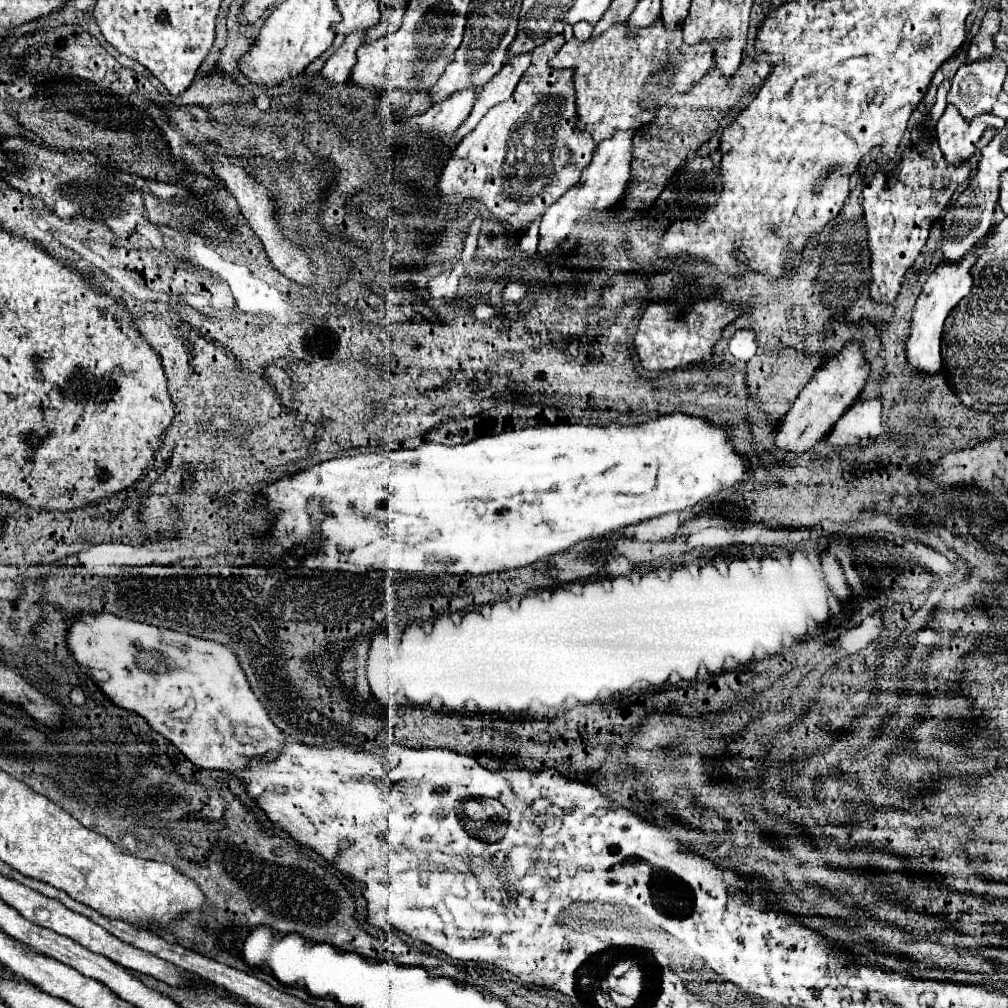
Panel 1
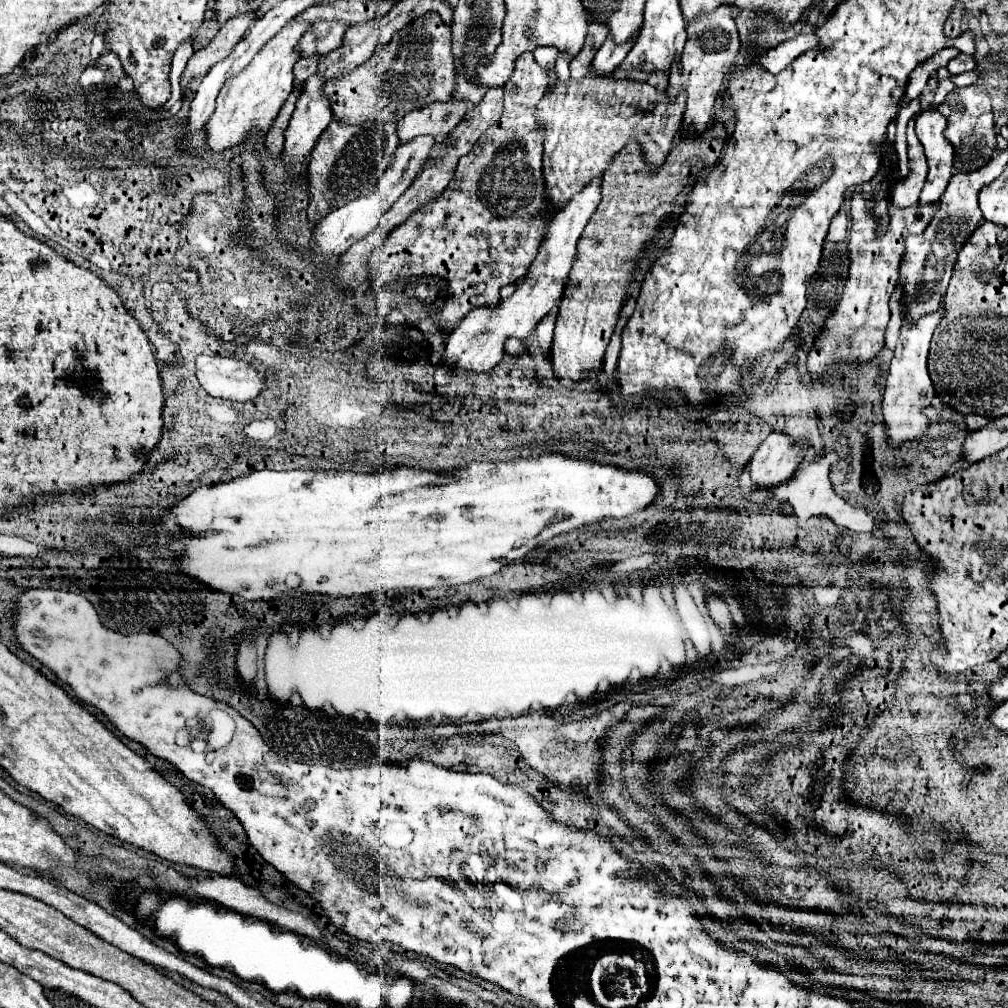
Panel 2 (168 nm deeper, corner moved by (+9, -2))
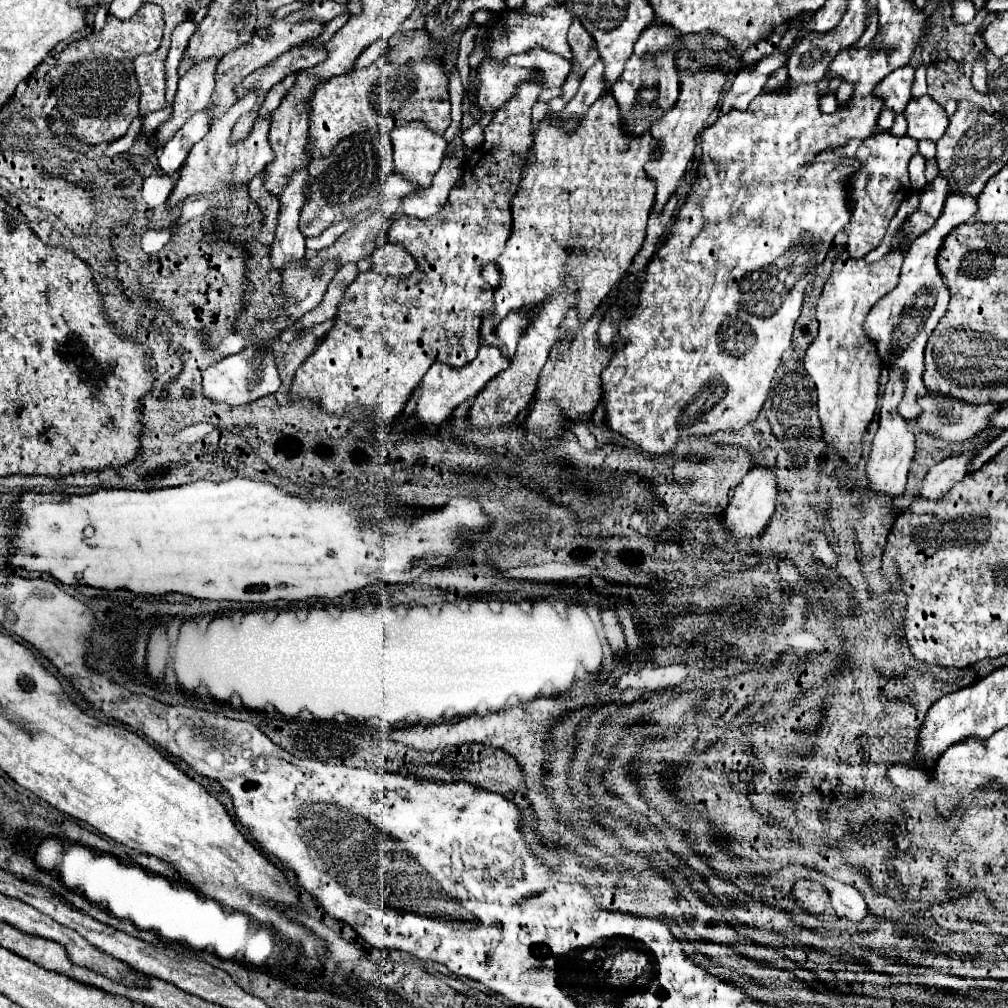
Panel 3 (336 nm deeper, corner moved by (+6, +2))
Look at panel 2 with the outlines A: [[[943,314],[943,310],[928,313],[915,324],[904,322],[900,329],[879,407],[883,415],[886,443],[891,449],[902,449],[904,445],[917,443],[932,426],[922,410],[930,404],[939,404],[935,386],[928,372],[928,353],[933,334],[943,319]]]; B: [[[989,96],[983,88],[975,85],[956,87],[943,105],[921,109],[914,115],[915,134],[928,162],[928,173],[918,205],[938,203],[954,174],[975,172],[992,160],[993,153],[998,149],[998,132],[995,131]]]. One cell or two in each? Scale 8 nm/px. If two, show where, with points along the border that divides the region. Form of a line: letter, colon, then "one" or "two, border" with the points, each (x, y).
A: one
B: two, border (934, 108), (945, 118), (943, 134), (952, 146), (952, 167), (954, 173)

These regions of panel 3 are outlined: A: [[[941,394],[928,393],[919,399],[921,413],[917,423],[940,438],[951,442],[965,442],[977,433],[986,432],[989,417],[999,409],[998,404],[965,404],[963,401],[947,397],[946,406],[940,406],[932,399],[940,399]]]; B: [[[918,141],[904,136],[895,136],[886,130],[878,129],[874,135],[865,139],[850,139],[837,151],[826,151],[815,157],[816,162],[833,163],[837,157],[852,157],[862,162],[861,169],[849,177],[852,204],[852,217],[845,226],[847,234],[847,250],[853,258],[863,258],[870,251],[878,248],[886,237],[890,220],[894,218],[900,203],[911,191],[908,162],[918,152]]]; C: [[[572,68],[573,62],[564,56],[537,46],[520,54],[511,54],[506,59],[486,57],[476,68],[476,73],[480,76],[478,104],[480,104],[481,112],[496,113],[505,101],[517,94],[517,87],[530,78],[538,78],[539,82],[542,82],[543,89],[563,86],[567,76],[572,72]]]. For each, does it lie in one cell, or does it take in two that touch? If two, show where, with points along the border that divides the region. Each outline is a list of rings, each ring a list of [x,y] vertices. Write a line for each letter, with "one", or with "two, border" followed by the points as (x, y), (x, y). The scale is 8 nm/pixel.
A: one
B: one
C: one

